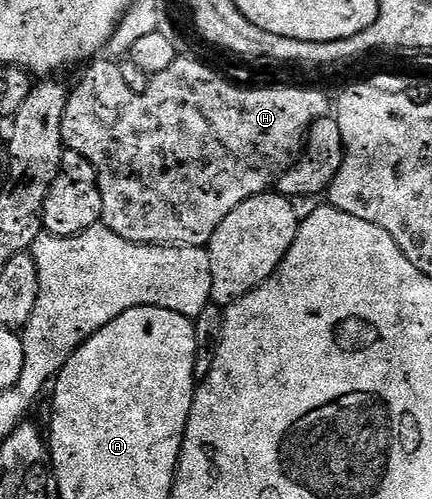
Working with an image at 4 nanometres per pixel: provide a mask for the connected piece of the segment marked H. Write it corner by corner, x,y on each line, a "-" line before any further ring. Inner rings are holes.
180,55
169,71
156,73
151,78
151,86
143,93
133,91
129,83
125,83
123,70
117,64
104,59
94,60
87,68
87,74
83,82
76,89
70,90
67,106
63,112
61,131
63,132
63,144
68,150
75,152
76,158
87,161
95,169
97,183
101,191
101,207
103,208
103,228
121,235
121,239
129,239
129,243
138,245
184,245
185,247
204,248
211,244
213,231
221,227
225,215
229,211
237,211
245,199
256,197
268,192
278,182
279,178
295,164
304,148
307,140
307,130
313,122
328,116
333,109
333,101
330,101
319,89
294,89
291,85
283,85
280,89
242,89
223,77
218,77
207,65
187,55

